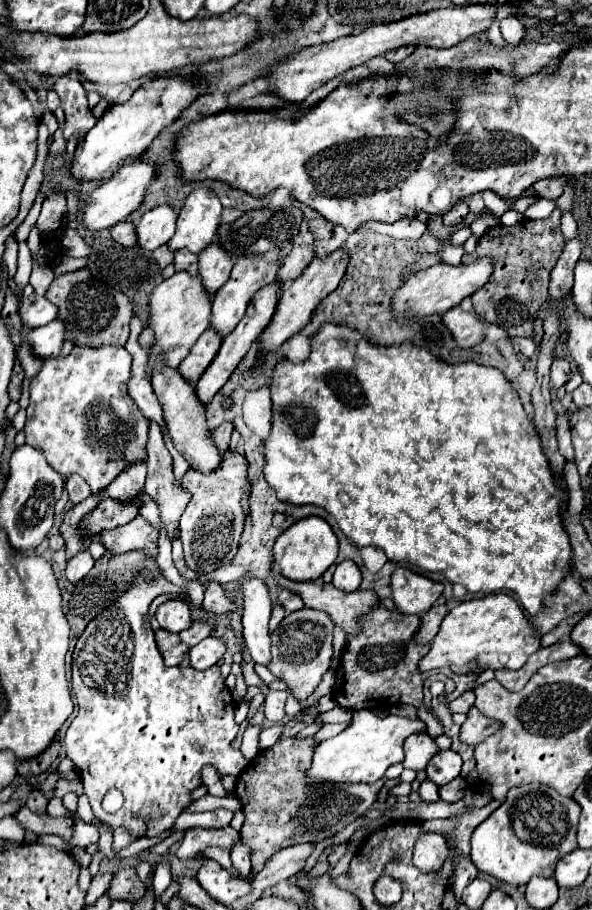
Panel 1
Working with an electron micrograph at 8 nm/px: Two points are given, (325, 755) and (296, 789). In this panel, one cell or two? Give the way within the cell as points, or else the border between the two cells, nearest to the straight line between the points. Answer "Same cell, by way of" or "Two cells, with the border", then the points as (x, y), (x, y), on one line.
Two cells, with the border (317, 743), (313, 751), (310, 767), (305, 773), (305, 783), (308, 786), (374, 783), (384, 777)

